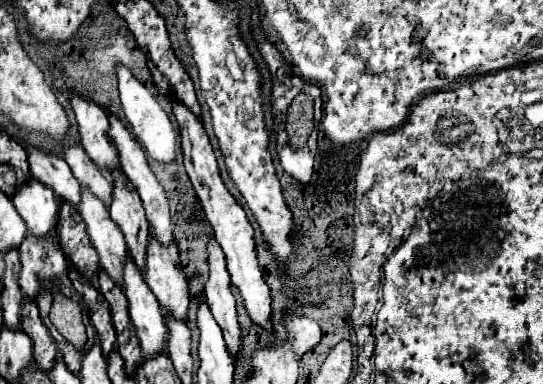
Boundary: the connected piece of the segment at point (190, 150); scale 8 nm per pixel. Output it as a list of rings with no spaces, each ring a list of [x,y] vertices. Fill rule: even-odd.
[[[170,97],[170,103],[174,107],[174,117],[176,117],[178,127],[180,127],[180,143],[182,143],[186,173],[188,173],[192,185],[194,185],[194,191],[196,191],[202,207],[204,207],[206,219],[210,223],[210,227],[214,229],[214,237],[216,237],[216,241],[220,243],[220,247],[222,247],[222,251],[226,255],[232,285],[244,297],[244,303],[246,303],[246,309],[248,309],[252,321],[256,321],[266,331],[272,331],[272,323],[270,323],[270,289],[268,289],[268,285],[266,285],[266,281],[262,277],[262,271],[258,267],[258,261],[256,261],[254,229],[246,219],[244,209],[236,203],[236,199],[230,195],[230,191],[226,189],[226,185],[220,179],[218,165],[216,165],[216,155],[212,151],[212,145],[208,141],[208,135],[204,131],[202,121],[188,107],[184,107],[184,103],[180,103],[180,101],[176,101],[172,97]]]

